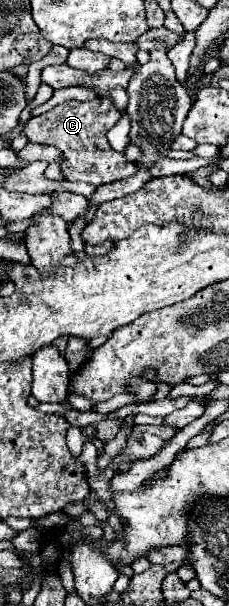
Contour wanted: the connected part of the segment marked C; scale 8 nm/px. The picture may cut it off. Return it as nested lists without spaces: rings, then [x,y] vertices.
[[[95,98],[89,102],[67,100],[41,116],[29,118],[23,132],[29,138],[29,142],[51,144],[63,152],[61,172],[67,180],[79,180],[79,182],[89,182],[93,186],[99,186],[113,180],[121,180],[135,172],[135,164],[129,162],[125,154],[115,152],[109,146],[105,136],[117,124],[119,118],[121,112],[113,108],[111,102],[105,98]]]

